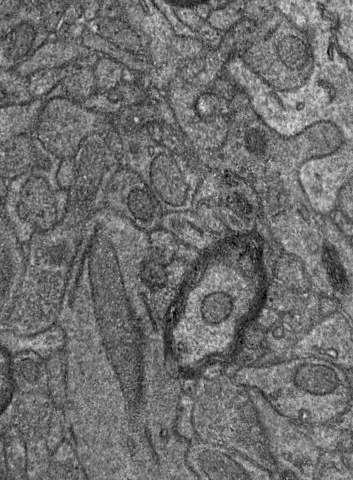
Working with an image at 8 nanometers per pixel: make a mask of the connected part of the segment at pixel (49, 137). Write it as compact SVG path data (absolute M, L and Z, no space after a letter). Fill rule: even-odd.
M58 97L45 103L34 133L51 153L64 159L74 158L81 142L87 136L106 133L110 129L115 129L111 116L88 110L69 97Z

